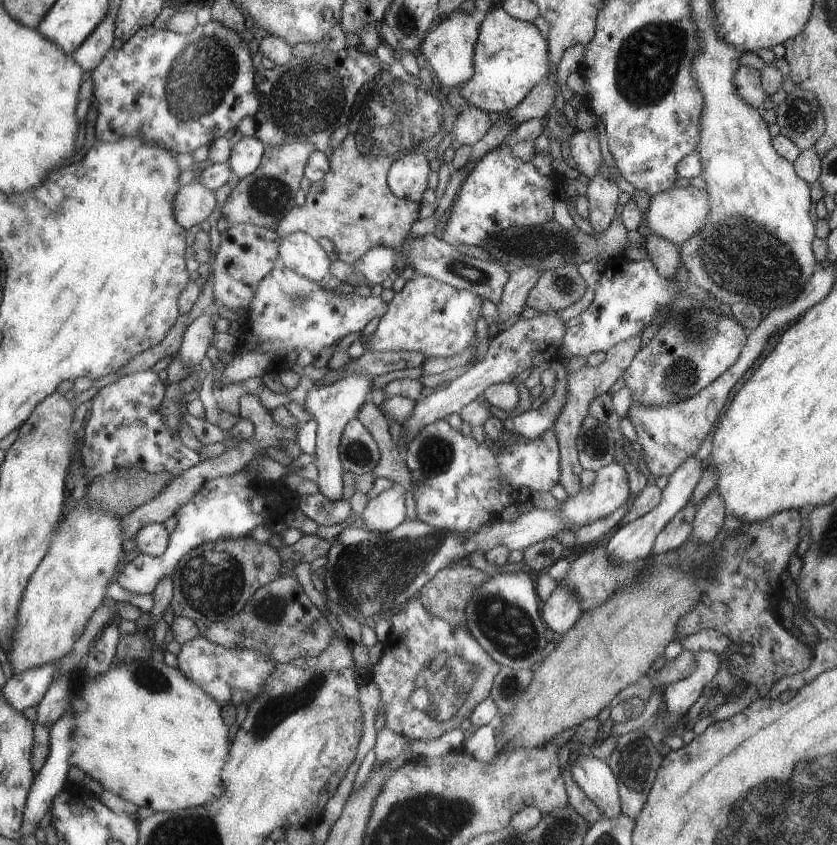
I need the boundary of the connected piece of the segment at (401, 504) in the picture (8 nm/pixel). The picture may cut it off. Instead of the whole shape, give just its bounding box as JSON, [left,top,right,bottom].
[359,486,407,532]

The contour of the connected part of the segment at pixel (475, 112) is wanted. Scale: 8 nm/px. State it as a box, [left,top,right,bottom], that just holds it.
[451,105,492,146]

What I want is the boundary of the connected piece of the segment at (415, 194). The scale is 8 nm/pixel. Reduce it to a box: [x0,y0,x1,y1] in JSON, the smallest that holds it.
[387,152,430,202]

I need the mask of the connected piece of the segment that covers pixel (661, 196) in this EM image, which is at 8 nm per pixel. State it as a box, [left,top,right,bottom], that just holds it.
[646,185,711,246]

